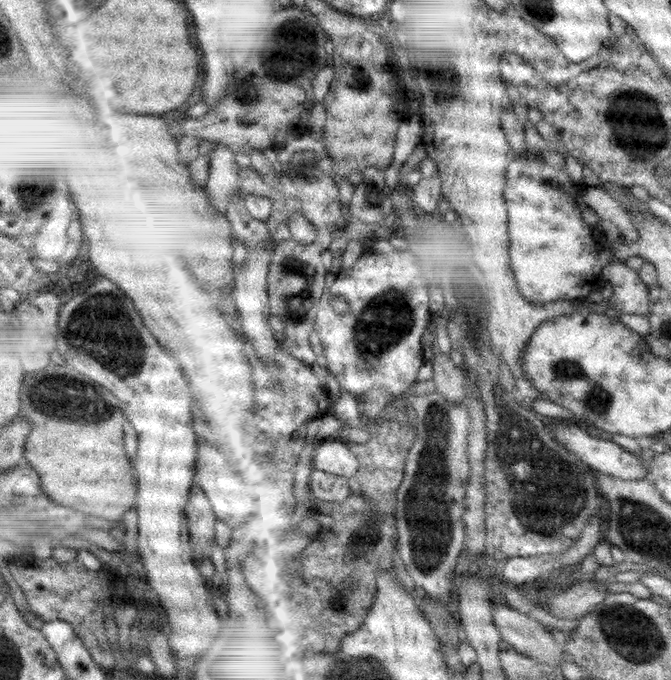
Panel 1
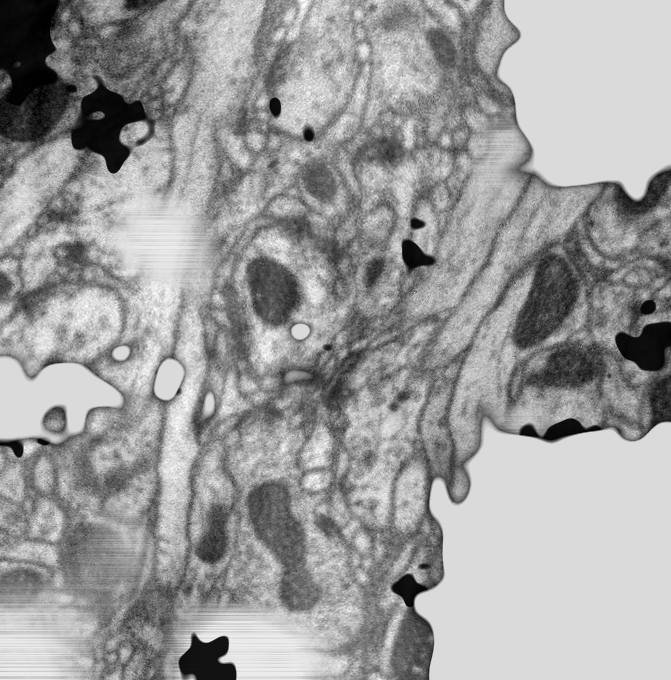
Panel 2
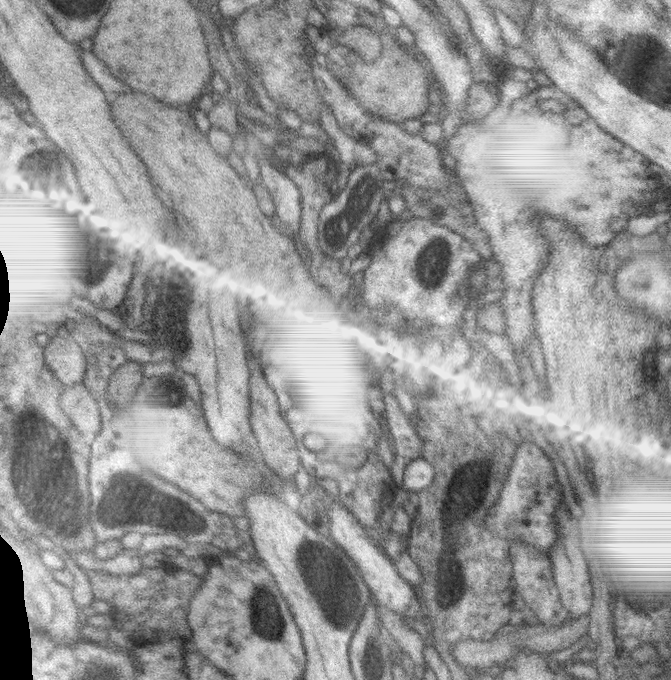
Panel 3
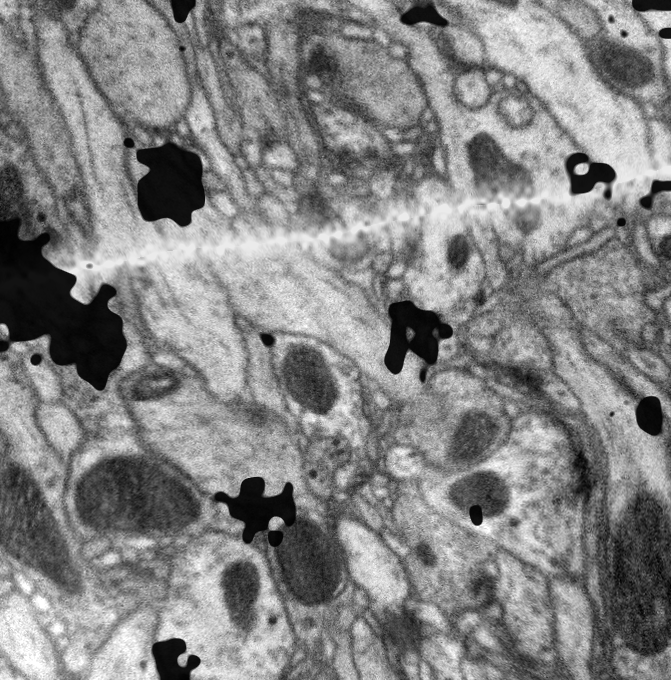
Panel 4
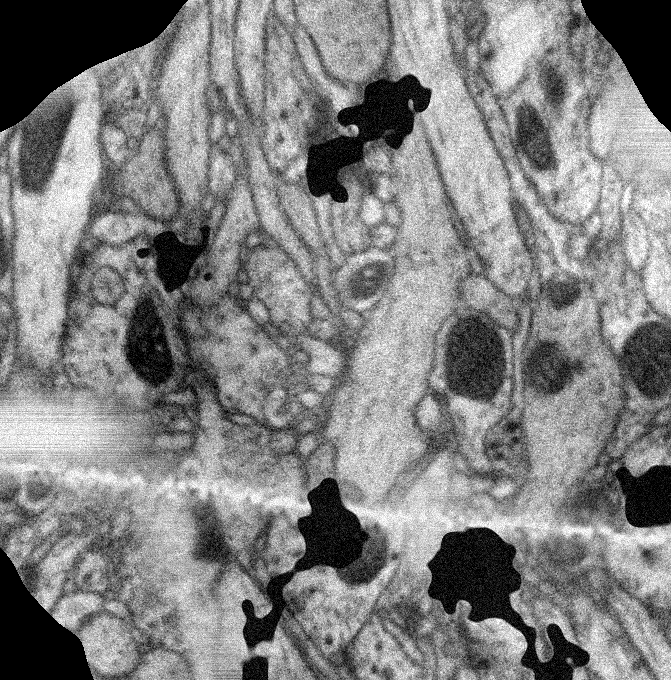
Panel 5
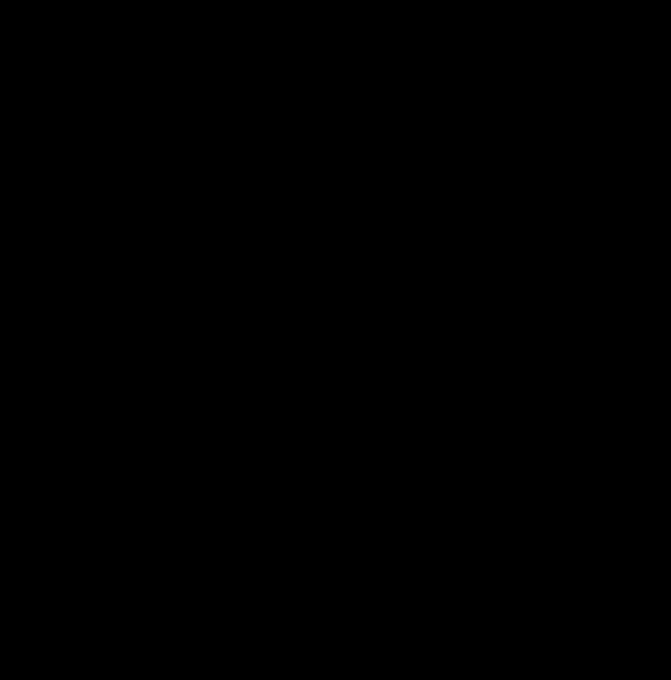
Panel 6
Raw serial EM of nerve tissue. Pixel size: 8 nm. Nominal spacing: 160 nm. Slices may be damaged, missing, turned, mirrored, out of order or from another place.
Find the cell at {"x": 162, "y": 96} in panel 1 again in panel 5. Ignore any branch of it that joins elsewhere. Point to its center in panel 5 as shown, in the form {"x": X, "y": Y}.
{"x": 341, "y": 5}

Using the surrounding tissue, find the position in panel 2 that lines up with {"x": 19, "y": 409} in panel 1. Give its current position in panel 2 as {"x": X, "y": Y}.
{"x": 623, "y": 380}

